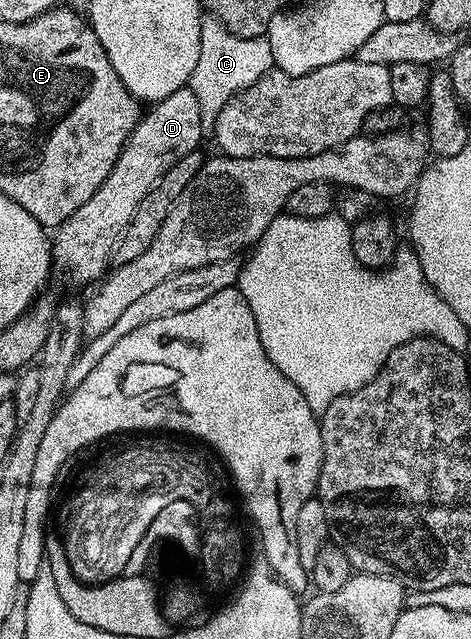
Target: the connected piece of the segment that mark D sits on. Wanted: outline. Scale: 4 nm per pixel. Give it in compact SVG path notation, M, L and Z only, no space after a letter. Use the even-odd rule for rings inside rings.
M191 87L174 90L170 98L162 98L149 108L152 109L149 112L147 109L134 126L132 137L124 144L118 162L94 198L90 198L86 206L78 206L78 210L74 210L74 214L70 214L70 218L55 229L52 240L55 267L68 272L69 278L76 284L99 281L109 271L120 236L130 226L134 210L138 210L142 198L154 190L162 174L166 174L178 158L186 158L186 154L201 147L200 136L205 135L202 110L198 108L198 98L194 98Z

